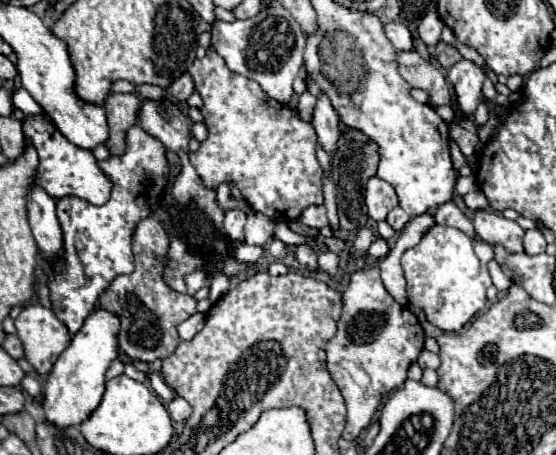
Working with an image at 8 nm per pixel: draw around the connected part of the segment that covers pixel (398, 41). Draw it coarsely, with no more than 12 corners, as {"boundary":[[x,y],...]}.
{"boundary":[[388,22],[386,36],[396,50],[414,48],[404,24]]}

